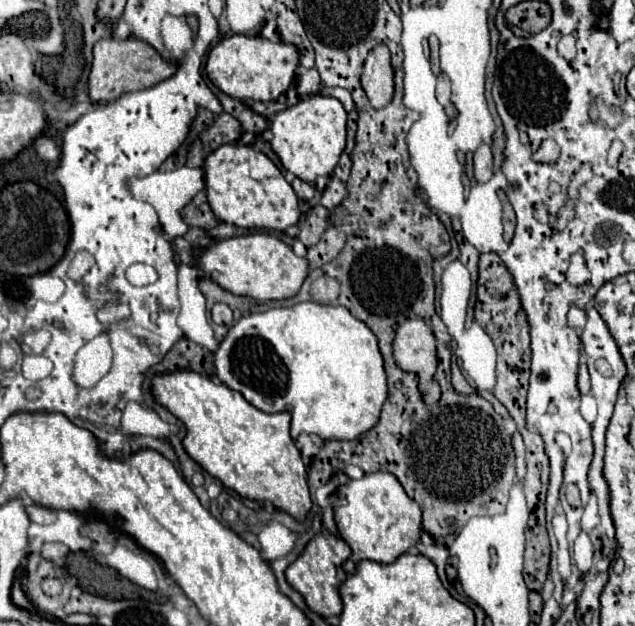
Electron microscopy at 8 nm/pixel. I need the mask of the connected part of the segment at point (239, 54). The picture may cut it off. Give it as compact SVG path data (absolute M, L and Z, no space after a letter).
M234 34L220 40L208 54L206 74L228 96L238 100L270 102L284 94L294 82L294 70L298 66L298 50L292 44L270 42L260 36Z

